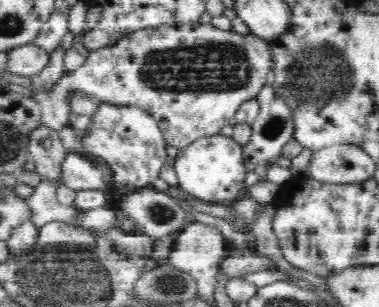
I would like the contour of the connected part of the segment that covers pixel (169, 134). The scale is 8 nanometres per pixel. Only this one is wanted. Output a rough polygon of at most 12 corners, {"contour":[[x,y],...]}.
{"contour":[[188,23],[132,32],[41,93],[152,117],[184,151],[274,75],[268,40]]}

